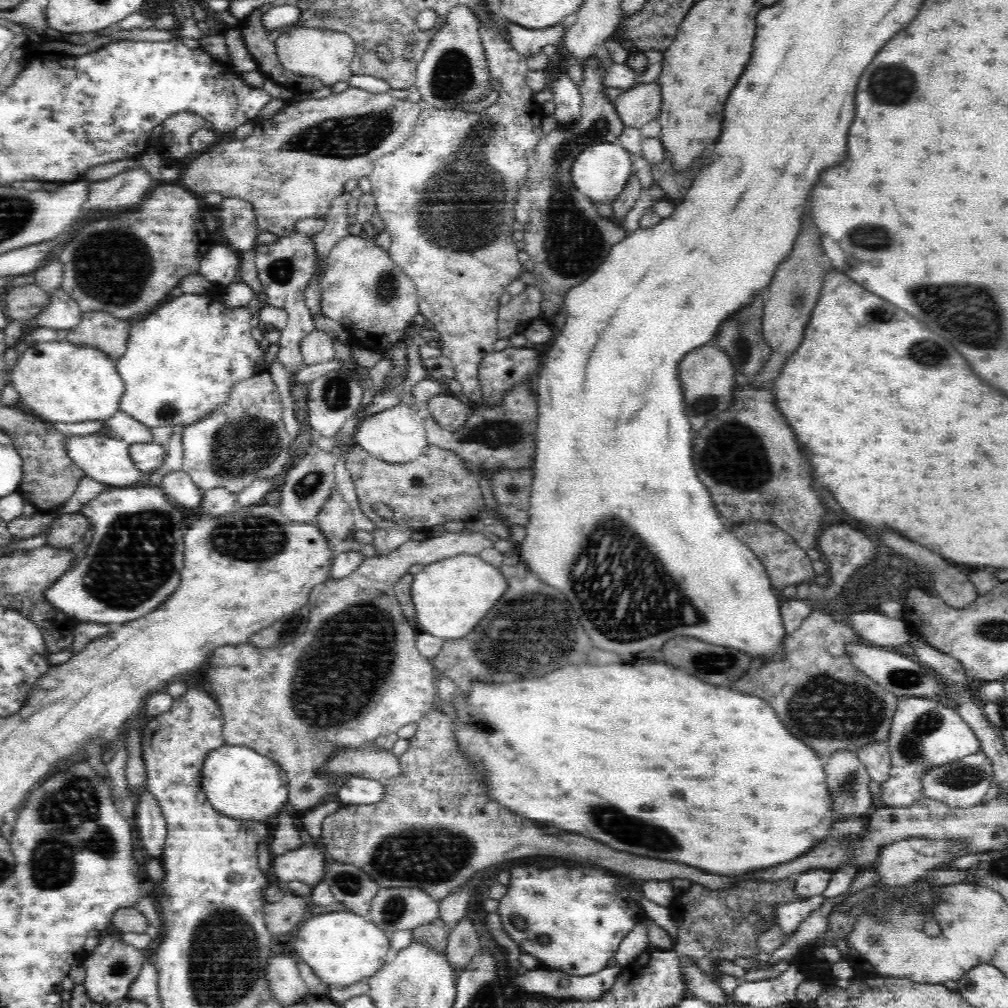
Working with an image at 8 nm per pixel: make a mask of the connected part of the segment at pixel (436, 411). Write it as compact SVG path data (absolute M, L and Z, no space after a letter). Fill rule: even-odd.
M454 394L434 395L424 407L426 414L431 416L435 423L451 431L460 430L468 420L468 414L471 414L468 402L459 400Z

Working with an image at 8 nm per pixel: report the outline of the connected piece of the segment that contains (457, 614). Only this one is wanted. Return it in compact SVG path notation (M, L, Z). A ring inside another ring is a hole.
M457 554L424 565L414 575L410 588L414 603L414 623L420 632L448 639L459 639L470 633L508 590L508 579L502 570L485 562L480 555Z

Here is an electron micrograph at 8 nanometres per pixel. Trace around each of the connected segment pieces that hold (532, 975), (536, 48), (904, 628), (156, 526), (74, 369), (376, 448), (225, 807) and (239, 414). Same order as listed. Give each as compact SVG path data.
M620 965L602 968L596 974L587 974L572 978L568 974L552 974L552 970L538 967L534 972L526 971L523 975L512 978L512 984L528 992L543 993L563 1000L594 1000L604 996L614 986L618 974L623 969Z
M507 21L508 43L513 50L527 58L542 52L547 45L558 45L560 40L564 39L569 23L570 21L567 21L546 28L530 29Z
M858 612L848 617L848 625L854 629L854 632L860 634L866 641L876 643L876 646L904 646L910 642L911 636L908 631L908 625L901 619L890 618L883 612Z
M142 482L128 488L103 488L100 494L80 506L78 512L87 518L89 526L94 530L86 558L64 573L50 589L44 590L48 602L68 618L80 623L118 626L156 610L180 586L180 570L184 560L184 516L166 500L160 486Z
M66 340L39 342L29 346L19 355L9 369L9 380L19 393L21 407L31 412L36 418L54 423L76 423L100 420L106 422L110 416L120 411L120 400L125 385L117 373L118 358L110 358L92 346L76 345Z
M404 403L368 416L355 434L358 446L368 451L371 456L392 464L404 464L418 458L429 445L425 430L425 415L421 410Z
M224 745L212 750L204 762L202 770L204 793L210 804L227 818L240 821L268 822L287 804L289 788L286 786L286 774L282 767L258 751L242 745Z
M268 371L236 382L224 406L213 410L206 418L192 423L192 426L183 428L181 440L184 452L183 470L202 491L224 488L232 493L239 493L256 480L278 476L284 469L290 467L290 446L293 442L282 422L282 414L280 394Z

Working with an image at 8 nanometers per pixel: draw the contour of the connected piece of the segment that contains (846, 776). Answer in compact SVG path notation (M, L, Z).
M838 750L823 759L832 808L838 818L845 821L850 817L863 817L870 813L874 808L872 794L868 789L871 778L856 751Z

